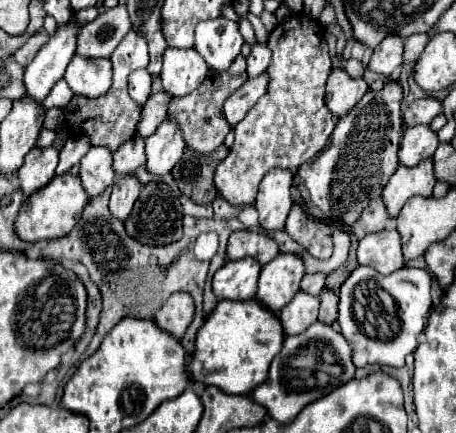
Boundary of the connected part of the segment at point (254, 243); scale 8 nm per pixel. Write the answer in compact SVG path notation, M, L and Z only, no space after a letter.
M237 230L235 234L231 234L229 244L227 244L227 258L229 260L239 260L239 258L245 258L245 256L253 256L261 264L267 264L277 254L279 254L277 242L263 232Z

